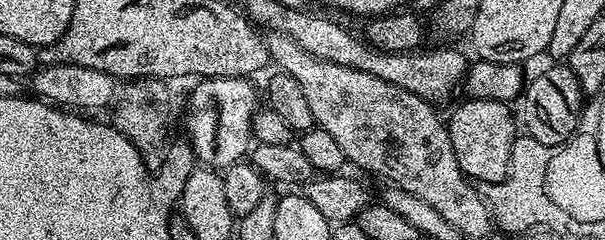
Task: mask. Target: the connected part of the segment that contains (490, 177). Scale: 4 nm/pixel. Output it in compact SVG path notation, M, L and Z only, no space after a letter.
M463 99L463 102L456 107L451 113L451 121L446 122L449 131L449 139L453 143L453 155L457 155L457 163L461 167L461 171L465 176L471 178L472 182L480 183L484 186L498 185L508 177L511 166L511 152L513 151L513 143L517 136L515 130L515 121L517 125L517 117L511 114L512 106L505 101L486 101L485 99Z

